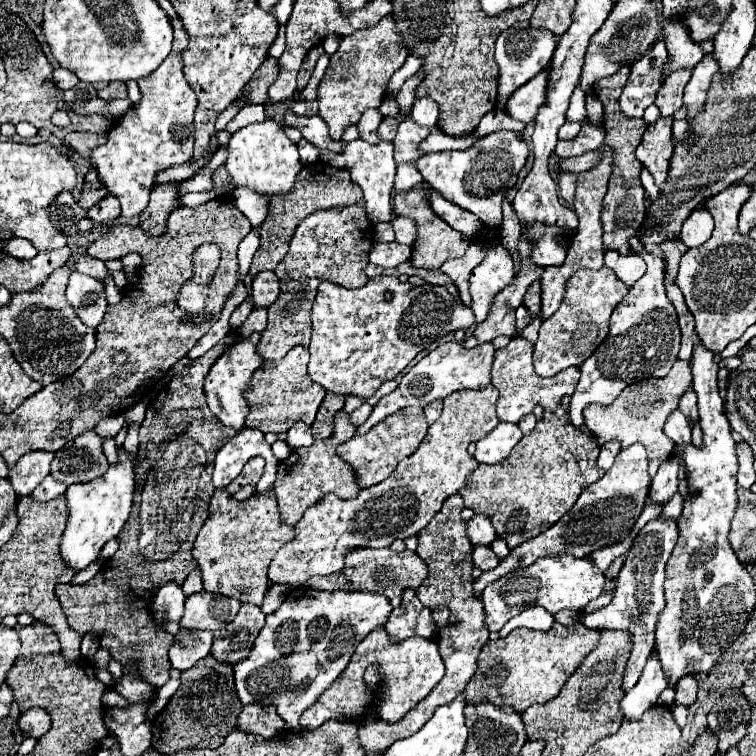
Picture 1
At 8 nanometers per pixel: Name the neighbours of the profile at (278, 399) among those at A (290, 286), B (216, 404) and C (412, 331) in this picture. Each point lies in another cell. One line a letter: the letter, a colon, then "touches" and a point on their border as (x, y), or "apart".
A: touches (286, 353)
B: touches (246, 391)
C: touches (309, 375)

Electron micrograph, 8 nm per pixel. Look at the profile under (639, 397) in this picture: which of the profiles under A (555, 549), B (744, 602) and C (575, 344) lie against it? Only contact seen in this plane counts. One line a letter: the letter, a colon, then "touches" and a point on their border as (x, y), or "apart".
A: touches (646, 455)
B: touches (691, 372)
C: apart

